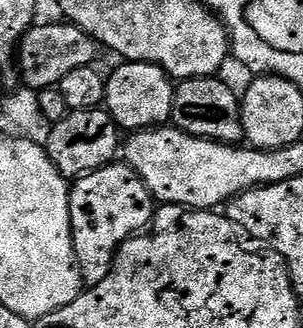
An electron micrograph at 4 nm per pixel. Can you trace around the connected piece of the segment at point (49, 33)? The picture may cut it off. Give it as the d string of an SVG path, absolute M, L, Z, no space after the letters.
M69 22L62 24L35 23L27 29L17 44L16 65L21 83L27 89L53 88L72 70L91 67L95 63L99 45L85 32Z

